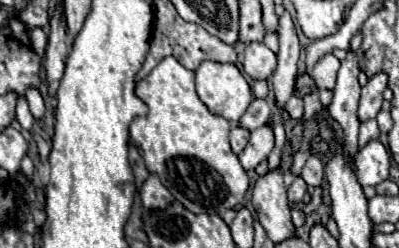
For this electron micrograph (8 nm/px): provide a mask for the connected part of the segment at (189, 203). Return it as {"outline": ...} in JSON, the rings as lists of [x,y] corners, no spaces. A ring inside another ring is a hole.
{"outline":[[[165,57],[145,79],[137,83],[137,97],[143,99],[149,107],[145,117],[135,117],[131,123],[131,143],[143,155],[145,165],[151,173],[157,173],[163,185],[171,191],[171,195],[181,201],[193,213],[223,213],[227,209],[237,207],[245,191],[249,187],[249,177],[245,169],[239,165],[237,155],[229,145],[229,121],[221,115],[215,115],[207,109],[207,105],[199,99],[195,91],[195,73],[185,69],[175,57]]]}

